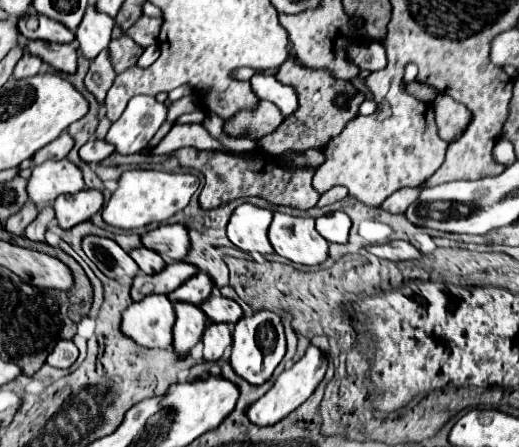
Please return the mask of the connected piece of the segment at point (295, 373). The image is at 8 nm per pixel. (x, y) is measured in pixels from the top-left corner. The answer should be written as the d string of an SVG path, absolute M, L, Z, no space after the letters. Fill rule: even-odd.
M309 346L307 352L303 354L303 358L299 362L295 362L291 368L283 370L283 374L277 376L275 384L271 386L271 390L261 396L249 410L247 410L247 416L253 424L257 426L271 426L275 422L279 422L281 418L285 418L289 412L293 412L297 406L301 406L317 388L317 384L323 380L327 372L327 358L325 354L317 348L317 346Z

